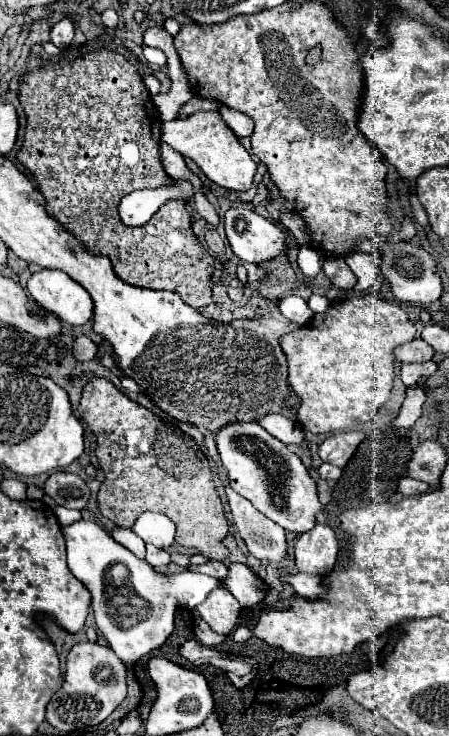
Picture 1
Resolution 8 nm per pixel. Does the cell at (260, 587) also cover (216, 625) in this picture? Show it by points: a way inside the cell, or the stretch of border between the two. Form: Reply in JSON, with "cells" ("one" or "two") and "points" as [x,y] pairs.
{"cells":"two","points":[[221,585],[225,586],[228,589],[228,591],[232,593],[232,595],[237,599],[238,603],[240,603],[240,606],[242,608]]}

